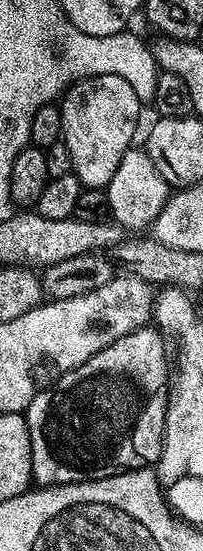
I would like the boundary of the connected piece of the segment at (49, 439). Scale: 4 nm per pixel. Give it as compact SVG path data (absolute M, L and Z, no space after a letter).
M147 327L137 329L135 333L124 335L116 339L104 351L92 355L82 365L77 365L75 369L63 372L58 381L58 386L50 394L39 392L30 400L29 407L24 411L26 426L30 432L30 442L32 443L32 471L33 480L39 486L49 487L52 485L75 485L80 480L80 474L85 480L99 481L101 477L108 477L115 473L125 473L136 469L157 466L160 455L162 454L162 432L166 422L166 408L170 405L170 386L172 384L172 361L166 358L166 345L163 334L157 328Z

